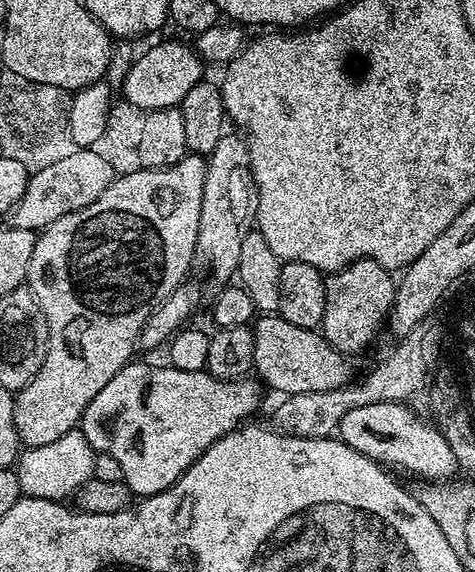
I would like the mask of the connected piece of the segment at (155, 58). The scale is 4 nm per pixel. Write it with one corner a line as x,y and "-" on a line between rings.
162,41
159,45
154,45
151,49
146,49
130,65
130,70
126,73
126,78
122,81
122,93
126,96
126,101
130,105
135,105
141,111
151,109
173,109
181,106
184,95
196,87
198,81
203,80
204,62
198,55
197,48
185,45
182,41

